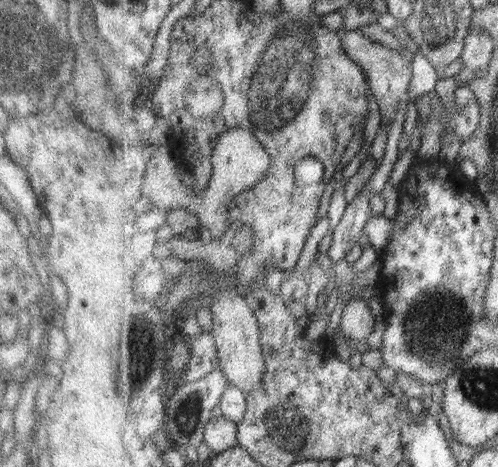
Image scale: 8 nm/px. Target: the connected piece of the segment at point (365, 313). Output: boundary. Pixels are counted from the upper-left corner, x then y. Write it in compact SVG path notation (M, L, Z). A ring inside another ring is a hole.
M366 295L353 298L344 308L339 329L340 334L349 340L366 339L375 328L375 316L371 314Z

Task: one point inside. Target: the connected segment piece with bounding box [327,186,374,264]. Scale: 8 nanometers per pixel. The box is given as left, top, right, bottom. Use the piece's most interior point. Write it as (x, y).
(348, 230)

